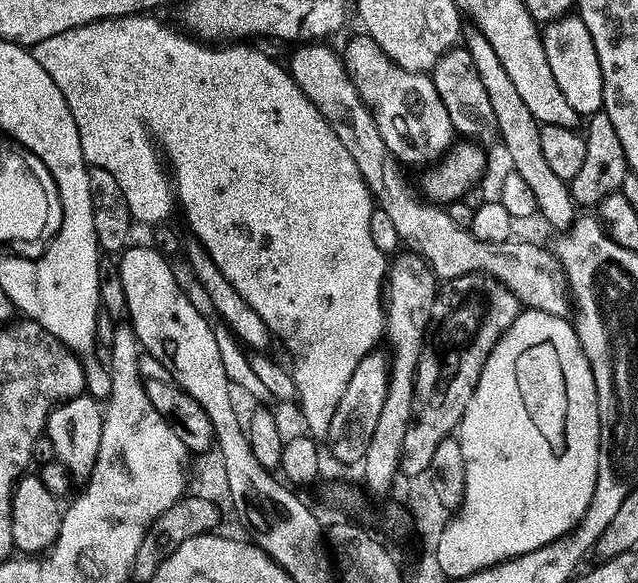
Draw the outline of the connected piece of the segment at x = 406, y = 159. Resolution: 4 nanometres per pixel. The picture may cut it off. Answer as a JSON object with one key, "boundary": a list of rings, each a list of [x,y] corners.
{"boundary":[[[361,35],[344,52],[346,70],[360,91],[360,99],[370,109],[388,143],[388,151],[398,158],[403,166],[422,165],[430,167],[442,160],[450,152],[456,141],[452,119],[448,119],[448,109],[440,99],[433,80],[427,74],[404,71],[368,35]]]}

